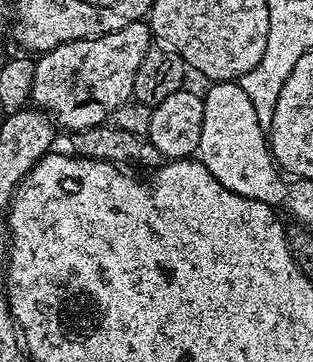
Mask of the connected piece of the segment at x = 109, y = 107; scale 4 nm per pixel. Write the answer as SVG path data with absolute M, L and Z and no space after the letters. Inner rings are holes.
M141 20L126 24L126 28L118 28L97 38L74 40L53 50L45 50L35 59L32 102L47 112L57 127L64 129L65 126L68 132L105 125L111 119L114 108L132 98L138 64L142 64L142 56L146 56L146 52L151 50L153 45L152 29L149 28L147 21Z

